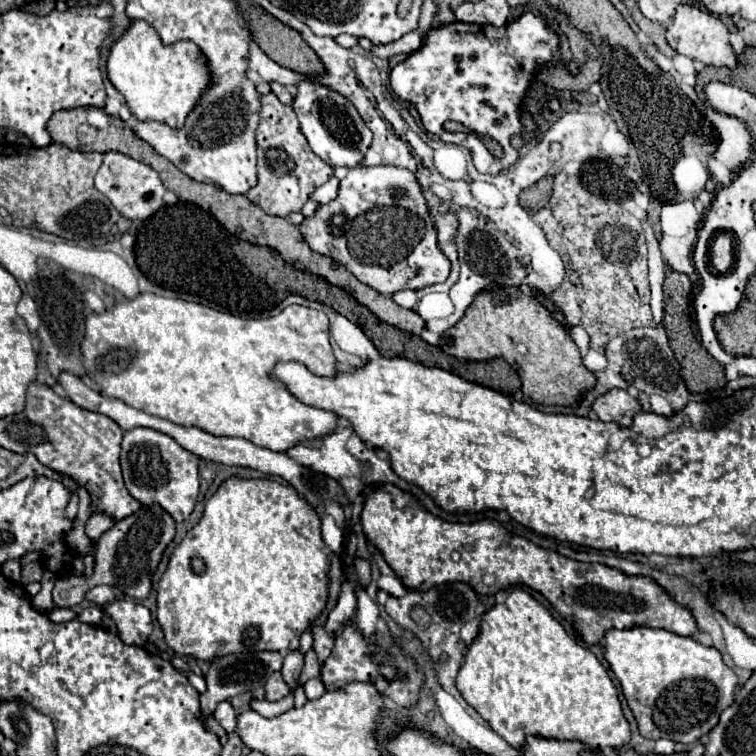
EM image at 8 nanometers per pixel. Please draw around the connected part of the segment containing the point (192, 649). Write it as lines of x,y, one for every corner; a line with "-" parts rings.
229,476
219,488
217,492
207,500
205,504
205,512
203,518
199,520
199,524
187,532
187,536
181,540
181,544
175,548
167,572
163,574
159,586
157,586
157,620
165,632
165,642
171,650
175,650
179,656
193,656
199,660
211,660
215,654
219,652
261,652
261,650
285,650
289,648
293,636
299,638
311,624
315,618
321,616
321,612
325,610
327,604
327,596
329,596
329,556
331,550
329,546
323,542
321,538
321,518
319,514
313,510
313,506
301,498
293,486
285,486
279,484
275,480
267,480
267,478
239,478
239,476

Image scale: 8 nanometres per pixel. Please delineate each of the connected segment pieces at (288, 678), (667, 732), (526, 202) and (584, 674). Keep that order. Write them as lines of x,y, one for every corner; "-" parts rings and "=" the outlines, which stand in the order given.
289,650
285,654
285,662
283,662
283,668
281,668
281,676
283,676
283,680
287,682
287,686
291,690
295,690
295,686
297,686
301,668
303,668
303,654
299,650
=
645,626
607,630
605,640
605,658
621,682
627,704
639,722
639,732
645,738
697,742
733,702
737,676
725,666
717,648
707,648
689,636
=
545,176
545,178
541,178
539,182
535,182
533,186
525,188
525,190
519,194
519,202
521,202
521,206
523,206
525,210
537,212
537,210
541,210
541,208
549,202
551,190
553,190
553,178
551,178
551,176
=
525,590
511,592
505,604
495,604
483,614
479,636
467,648
465,662
459,670
457,690
513,748
523,748
527,734
555,740
579,740
593,750
623,748
631,738
631,728
623,716
617,688
605,666
591,650
579,646
549,610

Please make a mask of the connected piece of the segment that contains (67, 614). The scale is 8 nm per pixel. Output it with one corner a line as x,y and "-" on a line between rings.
53,608
53,610
49,612
49,618
51,618
53,622
69,622
69,620
75,620
77,614
75,614
71,608

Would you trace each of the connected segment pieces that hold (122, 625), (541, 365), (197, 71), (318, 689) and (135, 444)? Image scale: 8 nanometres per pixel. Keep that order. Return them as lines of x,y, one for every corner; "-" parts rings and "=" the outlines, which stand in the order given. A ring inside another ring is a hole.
123,600
121,608
117,608
117,612
109,612
109,616
117,626
117,636
125,644
147,644
147,636
153,630
153,618
149,608
145,608
143,604
129,604
=
495,284
481,290
463,318
443,332
439,346
459,360
505,358
519,372
523,394
535,402
573,406
577,396
595,384
567,330
541,302
515,286
=
133,20
133,26
123,34
123,38
119,38
113,44
107,58
107,74
111,84
125,96
125,102
137,120
143,120
143,122
157,120
171,128
181,128
185,124
185,118
189,116
189,112
195,108
203,92
213,82
211,70
207,66
207,58
203,56
203,52
199,50
195,42
179,40
175,44
163,44
155,28
145,20
=
313,678
313,680
309,680
309,682
305,684
305,692
307,692
307,696
309,696
311,700
315,700
315,698
319,698
319,696
325,694
325,686
323,686
323,682
321,682
319,678
=
133,428
121,442
121,468
129,494
141,504
161,504
175,522
183,522
193,512
199,494
199,458
181,448
171,436
151,428

